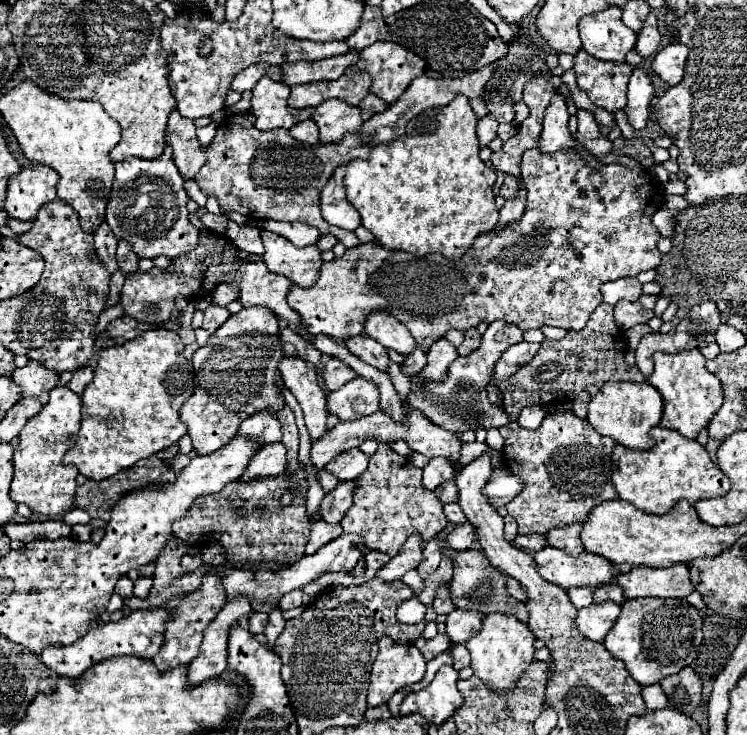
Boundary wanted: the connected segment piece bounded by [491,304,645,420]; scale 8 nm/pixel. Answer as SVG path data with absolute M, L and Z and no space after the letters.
M599 304L583 330L569 330L563 340L543 340L535 358L521 366L515 376L505 382L491 380L501 390L505 414L511 420L519 416L525 406L539 406L557 400L573 400L579 392L587 390L591 396L601 390L609 380L643 382L645 376L637 366L625 364L625 336L613 320L613 306Z

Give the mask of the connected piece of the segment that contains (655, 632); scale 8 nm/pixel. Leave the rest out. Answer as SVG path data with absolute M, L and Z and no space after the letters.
M637 598L623 602L621 616L605 638L605 648L613 658L625 662L629 674L641 684L657 684L663 676L675 674L689 666L703 642L701 616L687 600Z

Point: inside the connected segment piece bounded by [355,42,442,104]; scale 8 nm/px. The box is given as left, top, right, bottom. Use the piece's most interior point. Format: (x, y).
(392, 67)

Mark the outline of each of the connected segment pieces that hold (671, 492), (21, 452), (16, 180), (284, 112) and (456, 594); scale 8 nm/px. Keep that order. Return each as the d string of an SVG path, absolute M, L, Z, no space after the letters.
M655 426L651 430L655 438L655 446L651 450L631 450L627 446L615 446L613 462L617 466L613 474L613 484L621 500L631 502L637 510L649 514L663 514L669 512L671 506L685 498L697 502L699 498L713 498L721 496L729 490L727 476L711 462L707 450L697 440L687 440L679 436L679 432Z
M55 386L49 392L49 402L41 408L37 416L27 420L19 434L19 444L13 454L15 476L11 482L11 498L15 502L25 502L33 512L55 516L73 508L75 496L75 476L79 474L75 466L61 464L63 454L71 448L73 436L81 422L81 396L71 392L67 386Z
M37 164L23 168L19 174L11 176L7 184L3 210L17 220L33 220L43 204L57 198L57 182L59 174L49 166Z
M263 78L257 82L251 98L251 110L255 114L257 130L275 130L275 128L291 128L313 116L315 108L295 110L287 104L289 86L275 82L271 78Z
M463 550L455 556L455 560L453 560L453 582L449 584L449 588L451 588L451 600L457 608L479 610L483 614L491 614L491 612L515 614L523 622L527 622L527 618L529 618L525 604L519 600L513 600L507 594L505 574L499 572L497 568L493 568L481 550Z

